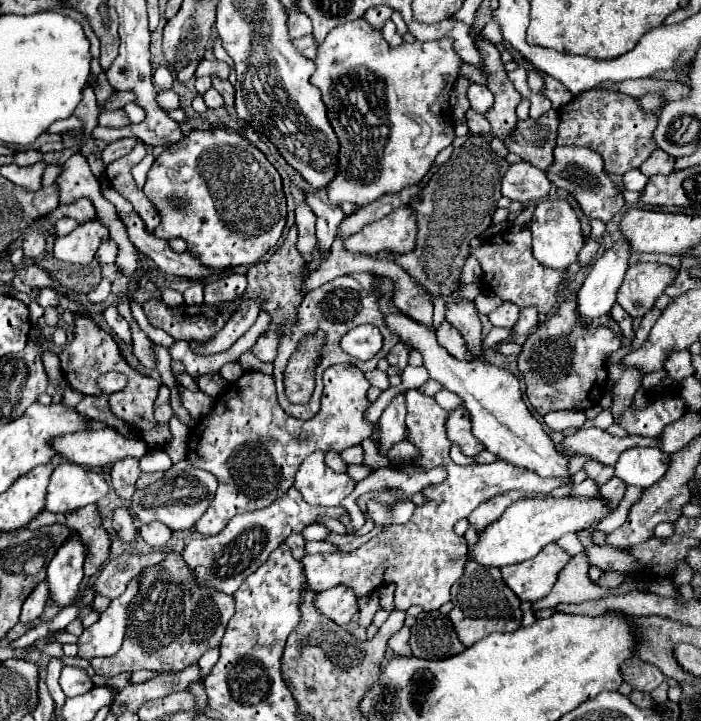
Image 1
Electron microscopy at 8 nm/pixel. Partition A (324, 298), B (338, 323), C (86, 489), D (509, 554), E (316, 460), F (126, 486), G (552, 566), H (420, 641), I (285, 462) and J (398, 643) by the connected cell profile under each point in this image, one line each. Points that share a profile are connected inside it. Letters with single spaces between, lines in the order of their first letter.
A B
C
D
E
F
G
H
I
J

